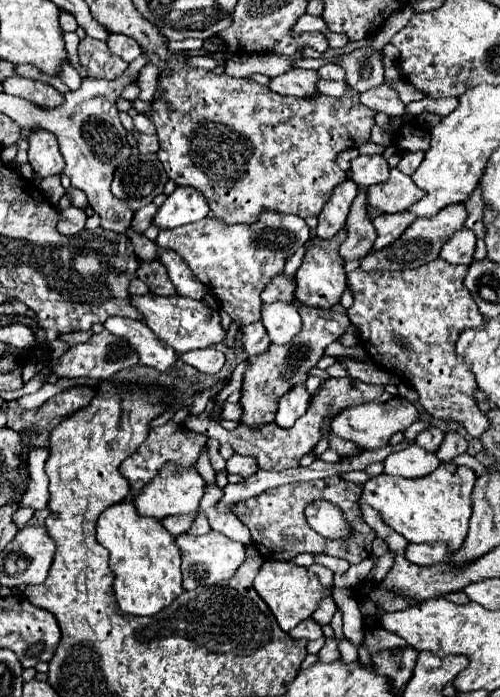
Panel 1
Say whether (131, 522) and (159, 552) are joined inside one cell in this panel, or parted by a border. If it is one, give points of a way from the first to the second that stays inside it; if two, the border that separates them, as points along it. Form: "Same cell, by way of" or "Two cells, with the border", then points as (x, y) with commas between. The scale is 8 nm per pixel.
Same cell, by way of (146, 538)

